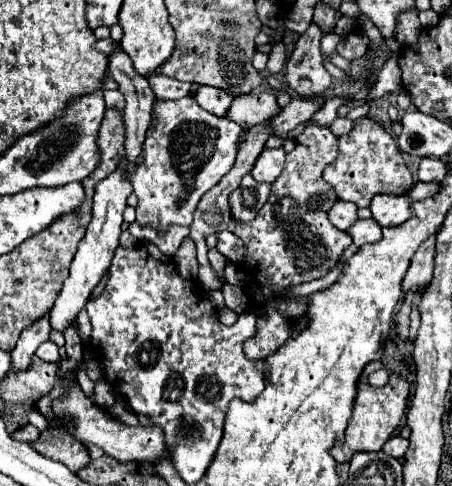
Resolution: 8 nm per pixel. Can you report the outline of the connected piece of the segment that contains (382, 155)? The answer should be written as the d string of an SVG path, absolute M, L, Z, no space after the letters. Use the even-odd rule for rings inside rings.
M370 116L354 120L354 128L338 138L338 150L338 158L324 168L322 178L332 184L340 200L354 202L356 206L370 206L374 194L406 194L414 184L398 144L384 126Z

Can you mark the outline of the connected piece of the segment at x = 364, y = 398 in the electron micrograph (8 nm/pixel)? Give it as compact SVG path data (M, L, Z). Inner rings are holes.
M372 362L364 368L362 376L360 376L360 384L358 384L358 394L356 394L356 404L354 404L354 414L348 422L348 428L346 428L346 438L344 442L338 442L336 448L334 448L334 456L338 462L346 462L350 460L350 456L358 450L382 450L384 442L394 434L394 430L398 428L400 424L400 418L404 416L406 412L406 406L408 406L408 394L410 394L410 384L396 372L390 372L390 380L388 384L384 386L370 386L368 384L368 376L374 372L374 370L380 370L384 368L382 362Z

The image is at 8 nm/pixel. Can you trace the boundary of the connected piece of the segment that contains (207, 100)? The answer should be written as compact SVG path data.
M202 86L200 92L196 92L196 102L204 110L208 110L216 116L226 116L232 100L234 100L232 92L222 90L222 88L214 88L214 86Z

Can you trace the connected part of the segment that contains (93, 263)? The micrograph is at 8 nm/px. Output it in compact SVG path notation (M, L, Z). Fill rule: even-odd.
M122 158L118 168L108 174L102 182L98 182L96 192L94 192L94 204L92 204L92 222L86 230L84 240L78 246L78 252L72 260L70 266L70 276L64 282L62 292L56 298L54 308L50 310L50 324L54 330L64 330L70 322L74 322L74 318L78 316L78 312L82 310L82 306L86 304L90 292L96 288L96 284L102 280L104 272L108 270L116 248L120 246L120 234L122 234L122 214L124 208L128 204L128 196L134 192L132 188L132 170L128 172L128 160Z

